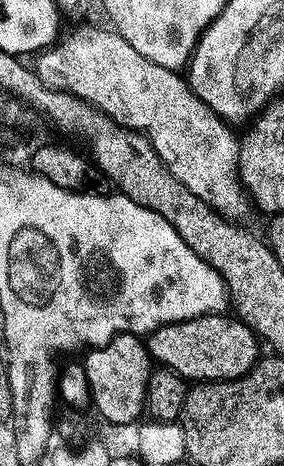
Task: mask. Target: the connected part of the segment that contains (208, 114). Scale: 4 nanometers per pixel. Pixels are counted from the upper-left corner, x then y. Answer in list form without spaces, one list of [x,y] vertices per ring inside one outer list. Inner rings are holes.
[[[82,27],[75,35],[65,39],[66,36],[57,45],[37,56],[36,72],[40,81],[46,87],[72,94],[90,103],[107,117],[114,119],[119,126],[129,131],[141,132],[150,140],[163,165],[180,185],[186,186],[192,194],[206,202],[224,219],[237,225],[245,224],[245,219],[249,217],[250,211],[252,212],[252,200],[242,184],[237,162],[214,163],[222,158],[233,160],[240,150],[239,138],[234,137],[235,132],[226,120],[220,118],[208,105],[204,105],[204,101],[195,97],[189,82],[179,72],[160,68],[138,53],[124,50],[121,37],[113,30],[101,31],[98,27]]]

